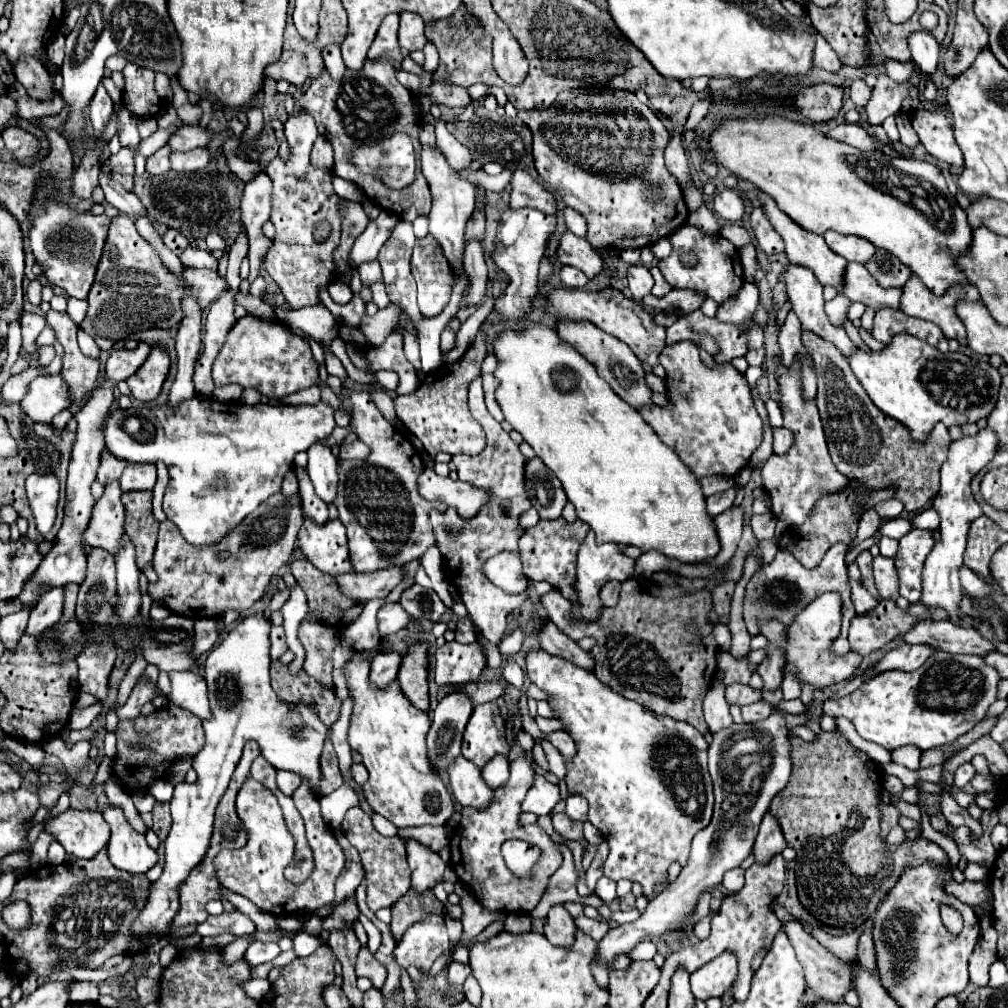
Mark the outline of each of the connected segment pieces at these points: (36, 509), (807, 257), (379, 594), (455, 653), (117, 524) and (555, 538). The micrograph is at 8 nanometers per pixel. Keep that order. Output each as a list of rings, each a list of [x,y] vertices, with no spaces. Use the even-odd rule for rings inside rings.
[[[30,475],[26,479],[25,488],[38,529],[52,527],[56,521],[56,507],[60,493],[56,475]]]
[[[758,193],[760,199],[762,199],[762,209],[766,211],[772,227],[782,235],[784,243],[786,243],[786,255],[790,259],[790,263],[794,265],[800,265],[800,267],[810,267],[810,271],[814,271],[816,279],[826,287],[826,285],[832,285],[838,293],[842,293],[842,279],[844,279],[844,273],[846,273],[846,259],[842,259],[840,255],[834,255],[834,251],[830,251],[830,247],[826,247],[826,241],[824,237],[816,235],[816,233],[810,233],[810,231],[804,231],[802,227],[798,227],[790,217],[786,217],[786,213],[782,213],[778,209],[778,205],[774,203],[774,199],[766,193]]]
[[[388,567],[376,573],[346,573],[336,577],[342,593],[350,599],[384,599],[404,579],[404,567]]]
[[[444,643],[436,651],[436,683],[455,685],[476,681],[484,665],[486,657],[480,649],[480,643]]]
[[[108,483],[104,487],[104,495],[94,503],[90,523],[82,533],[82,539],[90,547],[100,547],[110,553],[118,551],[120,537],[124,535],[124,517],[126,511],[120,501],[120,483]]]
[[[562,517],[554,521],[540,521],[536,527],[526,531],[524,547],[520,547],[520,559],[524,575],[532,581],[546,581],[554,589],[558,589],[568,601],[574,601],[574,581],[576,581],[576,551],[580,547],[580,541],[588,533],[588,525],[580,519],[576,523],[566,523]]]

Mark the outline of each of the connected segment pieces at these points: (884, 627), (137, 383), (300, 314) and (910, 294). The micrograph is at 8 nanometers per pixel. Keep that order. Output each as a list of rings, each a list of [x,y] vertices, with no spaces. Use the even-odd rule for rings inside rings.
[[[882,599],[880,605],[874,609],[874,613],[856,615],[852,619],[850,635],[848,635],[850,649],[860,653],[860,655],[868,655],[872,651],[878,651],[878,649],[886,647],[896,637],[904,635],[910,627],[914,627],[914,623],[920,623],[920,621],[926,621],[926,619],[930,619],[930,621],[946,621],[946,613],[944,611],[926,611],[926,607],[922,607],[922,601],[910,605],[908,609],[898,609],[892,599]]]
[[[150,343],[150,355],[142,363],[142,367],[126,381],[132,397],[136,397],[142,403],[154,401],[160,395],[162,383],[170,369],[170,355],[160,343]]]
[[[280,305],[274,307],[274,313],[280,321],[288,323],[290,327],[298,327],[304,333],[308,333],[314,341],[328,343],[338,335],[338,321],[334,315],[324,307],[324,305],[314,305],[314,307],[304,307],[304,309],[284,309]]]
[[[910,277],[904,285],[900,309],[910,317],[932,321],[942,329],[946,339],[958,339],[962,347],[968,347],[964,323],[956,315],[956,303],[962,299],[976,303],[980,301],[980,293],[974,285],[956,285],[946,295],[936,297],[918,277]]]

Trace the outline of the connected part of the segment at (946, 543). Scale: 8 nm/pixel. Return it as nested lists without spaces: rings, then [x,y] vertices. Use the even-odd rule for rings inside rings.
[[[990,427],[982,429],[974,437],[962,437],[960,441],[954,441],[948,451],[948,459],[942,465],[942,479],[940,479],[940,493],[934,499],[934,509],[938,511],[942,523],[940,523],[940,541],[934,543],[934,549],[924,561],[922,571],[922,601],[930,607],[942,607],[948,613],[952,613],[952,623],[960,623],[956,617],[960,611],[960,599],[962,599],[962,585],[958,577],[958,569],[962,567],[962,555],[966,547],[966,535],[970,529],[970,523],[982,515],[980,505],[972,497],[970,479],[994,457],[998,439]]]

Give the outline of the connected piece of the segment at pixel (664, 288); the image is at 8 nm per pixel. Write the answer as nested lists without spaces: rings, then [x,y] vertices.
[[[650,267],[650,273],[652,273],[654,281],[656,281],[656,285],[654,285],[654,289],[652,289],[652,295],[654,295],[654,297],[664,297],[672,287],[666,283],[666,279],[662,277],[662,273],[660,273],[658,267]]]

